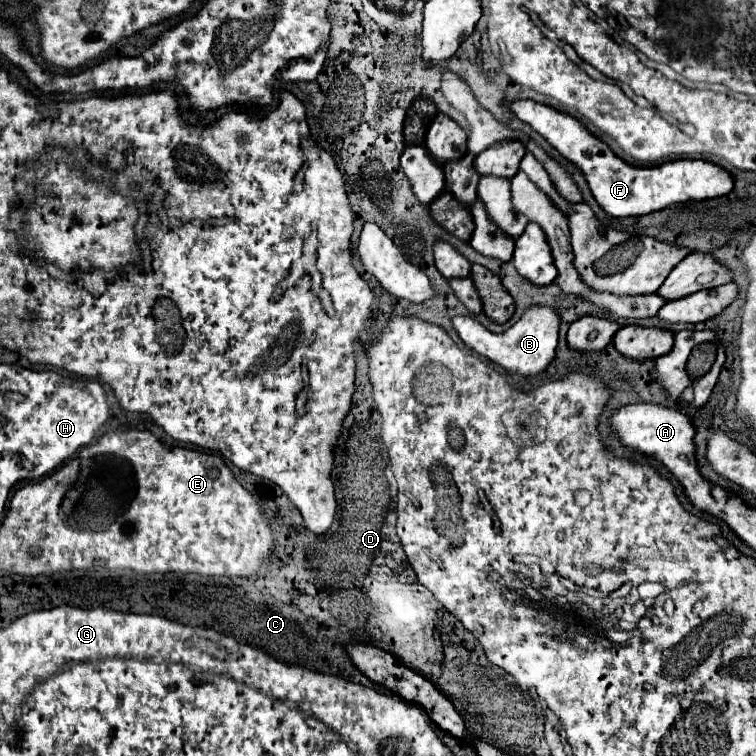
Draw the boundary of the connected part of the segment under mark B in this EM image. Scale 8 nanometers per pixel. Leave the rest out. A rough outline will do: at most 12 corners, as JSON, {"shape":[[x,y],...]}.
{"shape":[[530,307],[504,333],[450,319],[466,347],[532,377],[556,355],[558,319]]}

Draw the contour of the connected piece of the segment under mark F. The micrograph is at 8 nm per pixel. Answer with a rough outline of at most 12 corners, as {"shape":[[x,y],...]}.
{"shape":[[508,109],[578,167],[616,219],[730,193],[714,163],[632,167],[570,115]]}

